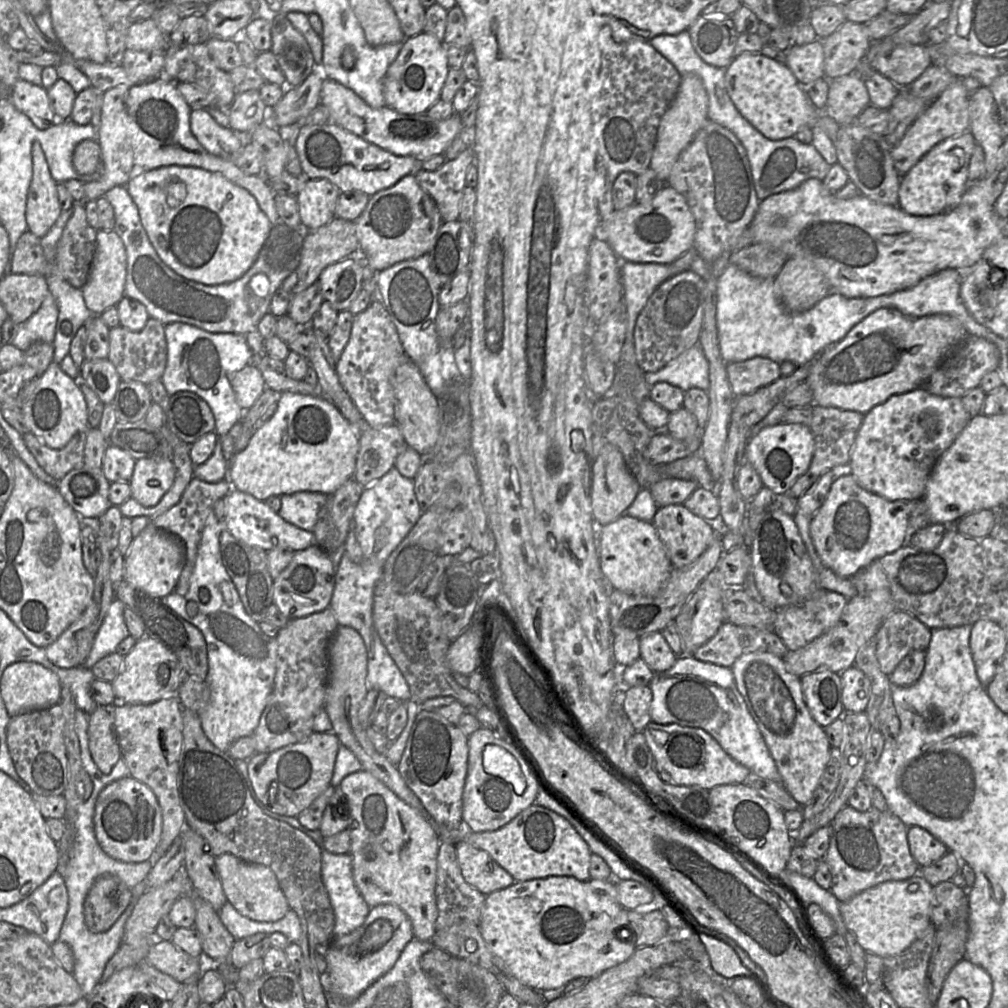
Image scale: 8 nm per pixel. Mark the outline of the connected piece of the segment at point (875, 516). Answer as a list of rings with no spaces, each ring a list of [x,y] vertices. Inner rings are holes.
[[[846,470],[837,472],[825,502],[810,519],[810,536],[822,563],[838,576],[851,578],[860,569],[906,545],[913,503],[889,501],[860,487]]]

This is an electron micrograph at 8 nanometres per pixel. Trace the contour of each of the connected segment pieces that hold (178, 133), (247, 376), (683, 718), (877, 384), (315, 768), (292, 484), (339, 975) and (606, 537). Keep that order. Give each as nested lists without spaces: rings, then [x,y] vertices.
[[[164,75],[148,81],[128,85],[120,84],[103,92],[103,105],[97,141],[101,148],[102,167],[96,182],[85,183],[86,200],[97,200],[116,186],[126,184],[137,174],[162,166],[194,166],[218,172],[234,184],[246,189],[257,200],[259,207],[274,225],[281,223],[275,206],[275,193],[269,179],[261,175],[244,173],[234,162],[209,153],[191,132],[192,109],[178,92],[176,83]]]
[[[249,364],[242,370],[229,375],[236,401],[244,410],[249,410],[266,389],[264,378],[259,369]]]
[[[682,655],[670,669],[655,673],[649,686],[652,690],[651,721],[701,728],[736,762],[761,777],[783,783],[761,731],[737,689],[731,668]]]
[[[881,308],[856,324],[840,341],[823,350],[811,363],[805,382],[813,392],[813,404],[864,415],[891,396],[924,388],[945,357],[967,337],[965,327],[954,316],[936,314],[909,317],[893,308]]]
[[[333,731],[313,732],[307,739],[274,752],[255,753],[246,765],[256,796],[274,813],[297,817],[331,785],[340,745]]]
[[[283,392],[278,395],[273,416],[258,428],[247,447],[229,461],[228,479],[232,487],[264,501],[270,496],[296,492],[333,494],[348,479],[353,478],[359,451],[358,434],[331,401],[311,395]]]
[[[380,904],[380,905],[371,907],[368,915],[366,916],[363,924],[360,927],[355,929],[350,934],[347,934],[340,938],[334,938],[329,944],[329,946],[327,947],[327,951],[325,955],[326,971],[325,971],[325,974],[322,975],[323,988],[326,994],[326,1002],[327,1002],[327,995],[336,995],[346,1001],[352,1001],[358,998],[372,983],[374,983],[377,979],[379,979],[384,974],[386,974],[395,965],[403,949],[408,944],[408,942],[410,942],[413,938],[414,938],[414,933],[413,933],[411,921],[408,918],[408,916],[405,914],[405,912],[401,910],[398,906],[393,904]]]
[[[626,513],[605,526],[599,526],[599,558],[601,570],[614,589],[633,595],[657,594],[673,568],[653,522]]]

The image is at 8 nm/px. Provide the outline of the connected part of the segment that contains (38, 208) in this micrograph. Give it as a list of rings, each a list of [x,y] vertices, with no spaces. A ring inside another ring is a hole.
[[[39,142],[32,144],[33,176],[27,195],[26,222],[28,231],[44,237],[59,218],[57,182],[53,179]]]

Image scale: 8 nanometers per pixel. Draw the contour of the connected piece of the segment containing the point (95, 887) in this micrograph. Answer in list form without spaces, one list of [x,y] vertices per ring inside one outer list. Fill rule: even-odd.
[[[102,875],[90,888],[84,902],[85,923],[94,933],[109,930],[133,899],[133,889],[113,875]]]

